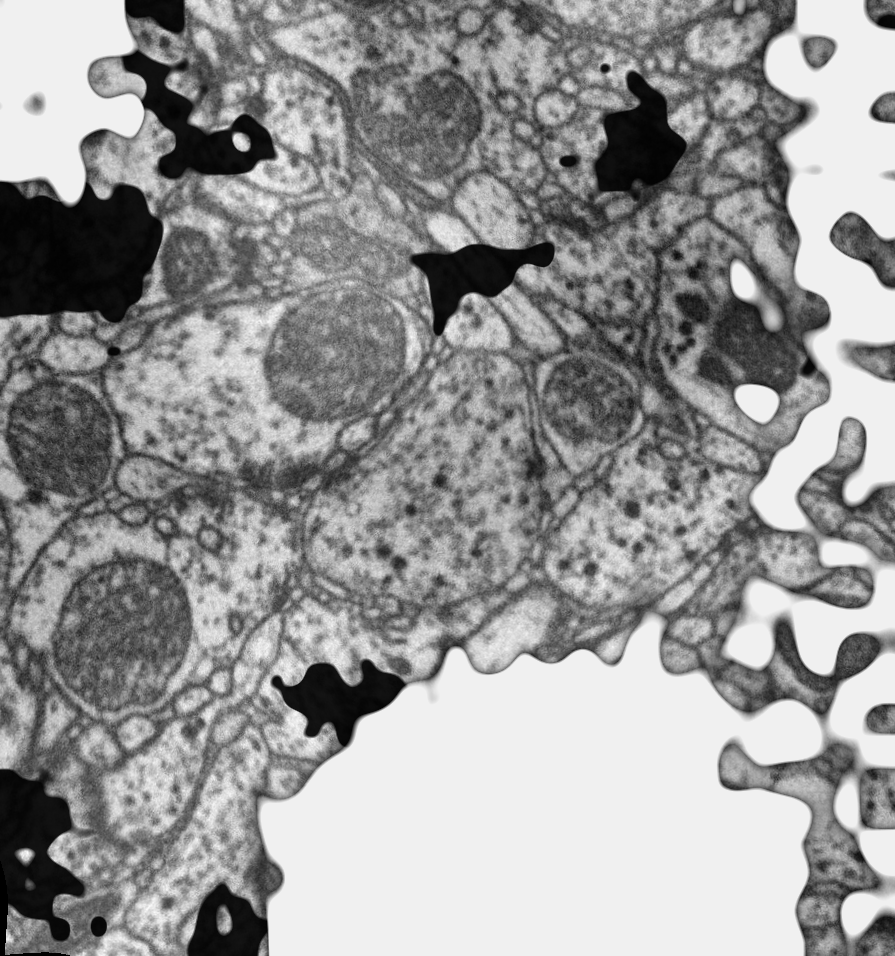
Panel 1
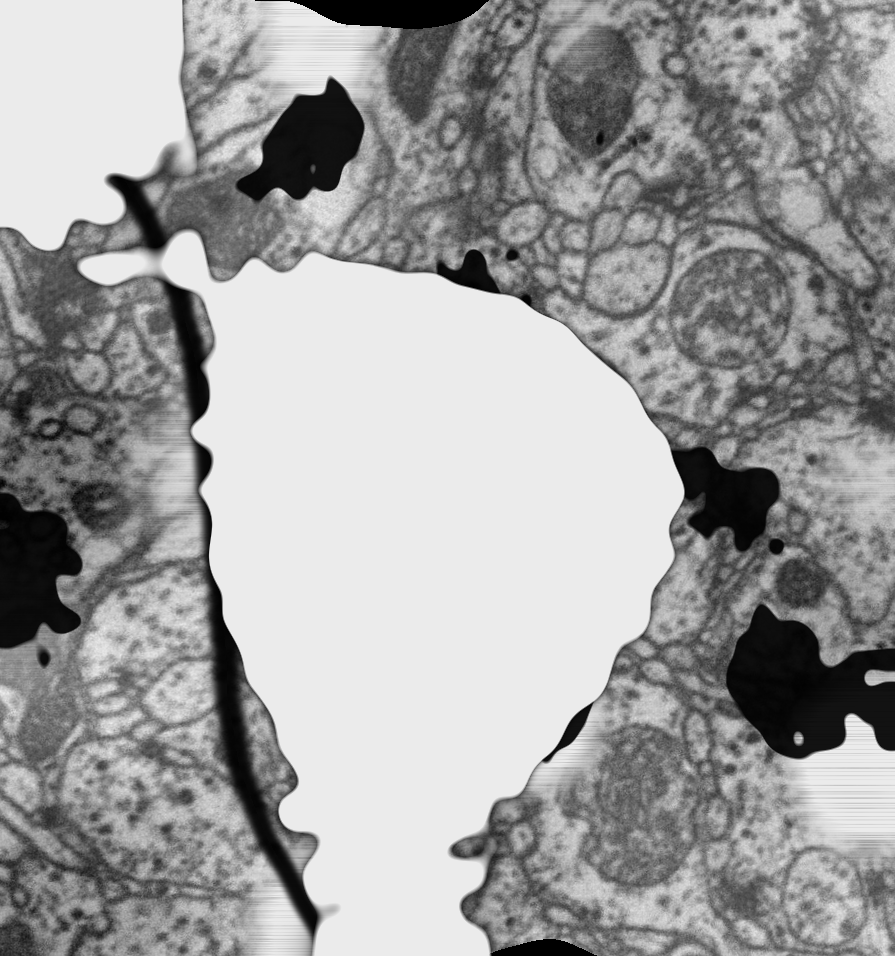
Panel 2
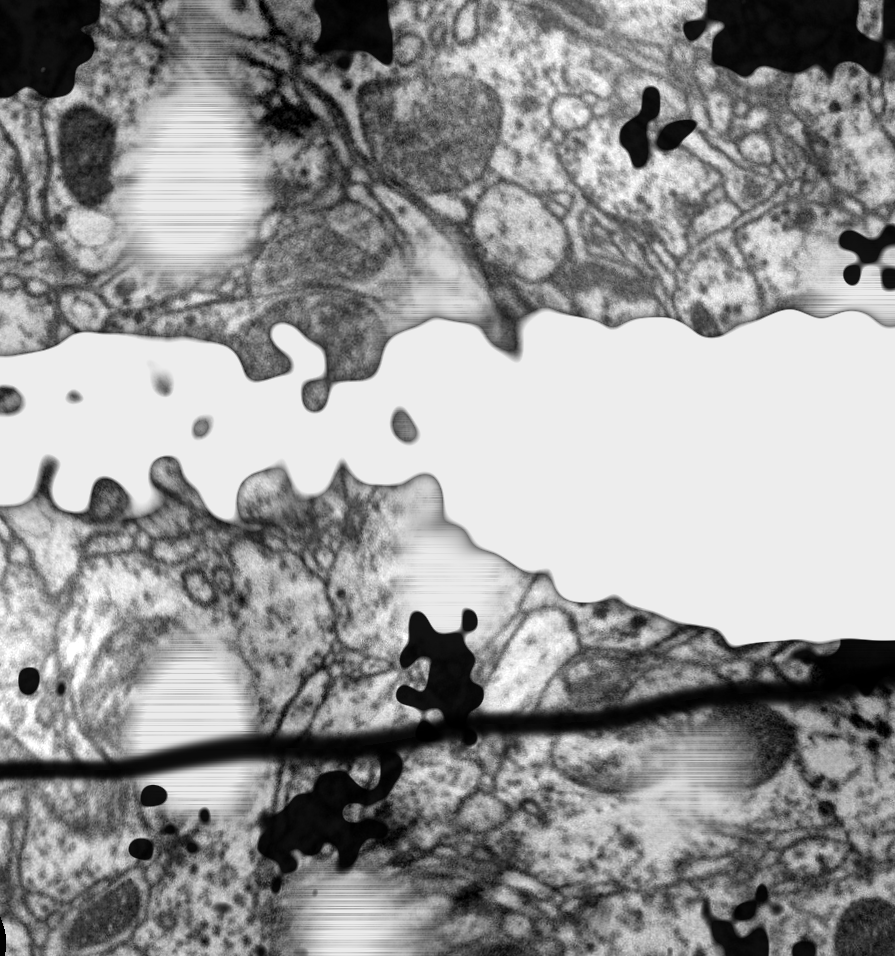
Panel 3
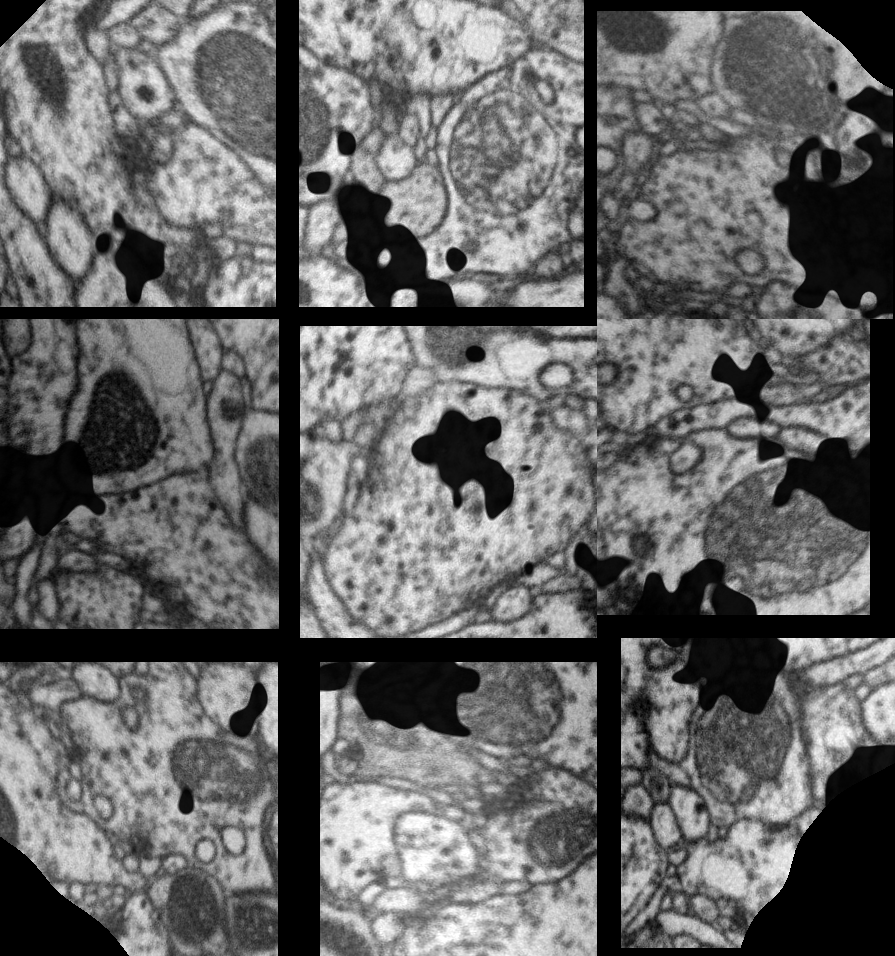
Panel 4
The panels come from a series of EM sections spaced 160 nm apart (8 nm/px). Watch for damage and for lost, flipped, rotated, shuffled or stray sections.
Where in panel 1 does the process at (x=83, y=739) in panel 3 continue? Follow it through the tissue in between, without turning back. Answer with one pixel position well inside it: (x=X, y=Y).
(x=56, y=718)

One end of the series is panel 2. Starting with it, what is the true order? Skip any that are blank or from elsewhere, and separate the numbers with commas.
2, 4, 1, 3

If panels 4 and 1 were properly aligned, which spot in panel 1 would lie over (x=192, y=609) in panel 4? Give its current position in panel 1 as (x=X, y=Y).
(x=531, y=218)

